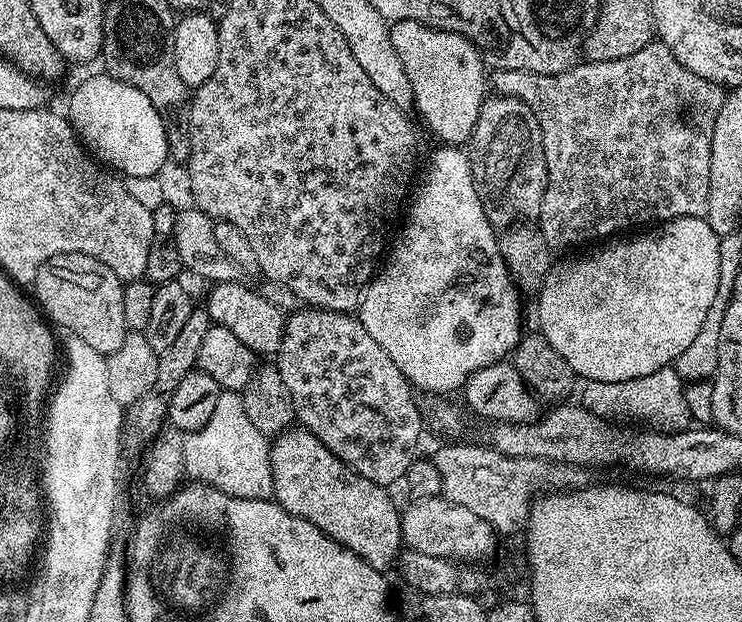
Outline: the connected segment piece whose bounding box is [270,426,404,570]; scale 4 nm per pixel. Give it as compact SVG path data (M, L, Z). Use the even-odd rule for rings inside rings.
M293 426L287 432L280 433L270 444L272 477L274 478L274 490L272 491L276 503L282 505L287 512L318 526L334 542L354 550L370 566L381 570L397 563L402 551L402 526L400 525L401 509L396 509L392 496L387 487L382 484L370 482L370 478L362 478L346 462L342 462L322 442L303 426Z

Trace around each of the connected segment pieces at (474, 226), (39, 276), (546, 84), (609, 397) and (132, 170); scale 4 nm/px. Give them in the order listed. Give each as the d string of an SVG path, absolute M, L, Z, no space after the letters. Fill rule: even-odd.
M440 146L440 149L428 160L428 173L424 176L424 181L415 189L410 203L407 205L408 217L404 220L404 225L400 228L400 233L391 241L390 247L386 252L386 259L382 267L373 276L372 281L365 288L363 296L360 298L360 307L358 309L358 319L362 326L366 326L366 334L390 354L390 359L398 370L407 378L413 389L424 392L456 392L463 389L466 381L469 380L478 370L482 370L491 364L501 363L507 354L515 353L516 345L522 339L520 332L520 299L522 293L512 280L512 275L508 273L508 267L504 261L504 255L500 253L500 241L498 239L497 229L492 227L491 222L486 218L486 210L480 201L480 192L476 189L476 183L472 177L472 165L468 162L468 153L460 146Z
M58 254L40 265L34 281L35 288L34 300L43 315L57 329L65 328L65 333L82 338L86 346L94 346L94 350L107 354L118 350L128 337L126 318L122 314L124 284L118 274L110 270L110 266L86 254Z
M653 42L642 46L642 50L638 50L638 54L630 54L630 58L588 60L587 62L577 63L566 71L553 76L535 76L532 72L523 72L522 70L496 70L491 73L490 84L491 87L492 84L496 87L493 89L499 95L513 96L522 102L526 102L526 106L530 106L538 118L538 126L542 130L546 166L548 167L548 185L542 198L538 227L540 233L546 238L549 248L553 250L559 250L559 248L576 250L581 246L588 246L593 242L604 242L617 234L639 229L636 228L639 224L652 226L657 222L682 218L683 216L707 217L708 199L710 198L712 135L714 134L714 122L718 122L718 110L722 110L722 102L726 92L721 85L716 84L714 81L691 73L686 66L678 62L678 58L663 42Z
M675 367L654 370L642 378L630 378L630 382L583 381L578 388L578 396L584 407L596 416L615 417L616 408L632 420L645 420L645 425L660 430L684 430L693 423L692 412L688 409L688 396L684 393L685 381L680 379ZM692 420L692 421L691 421Z
M107 74L82 81L68 100L66 115L81 145L90 150L101 165L121 177L155 176L164 163L169 163L165 117L142 90L126 82Z

